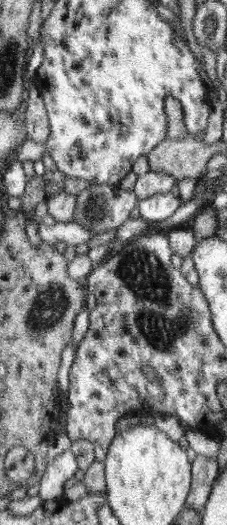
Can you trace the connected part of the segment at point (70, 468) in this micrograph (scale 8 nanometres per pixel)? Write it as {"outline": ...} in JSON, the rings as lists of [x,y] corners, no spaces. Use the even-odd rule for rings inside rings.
{"outline":[[[68,449],[62,454],[54,458],[49,465],[47,471],[39,483],[39,495],[45,503],[52,499],[61,498],[64,495],[63,488],[65,481],[71,479],[77,473],[78,463],[73,455],[73,452]]]}

